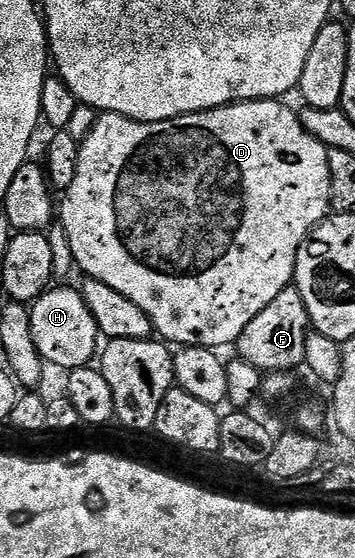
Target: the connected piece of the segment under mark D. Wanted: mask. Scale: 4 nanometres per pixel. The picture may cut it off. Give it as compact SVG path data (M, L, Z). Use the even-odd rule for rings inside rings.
M240 99L231 105L207 109L175 117L169 121L135 121L117 113L100 113L90 135L80 142L78 175L74 183L63 194L64 202L58 205L58 221L64 224L68 236L68 249L80 264L85 278L106 283L118 295L126 295L130 303L138 303L152 320L152 328L165 342L176 347L192 346L215 351L235 346L237 339L250 327L250 319L282 291L293 284L296 275L296 253L308 234L329 216L332 209L332 184L328 149L314 135L310 135L307 124L280 99Z

